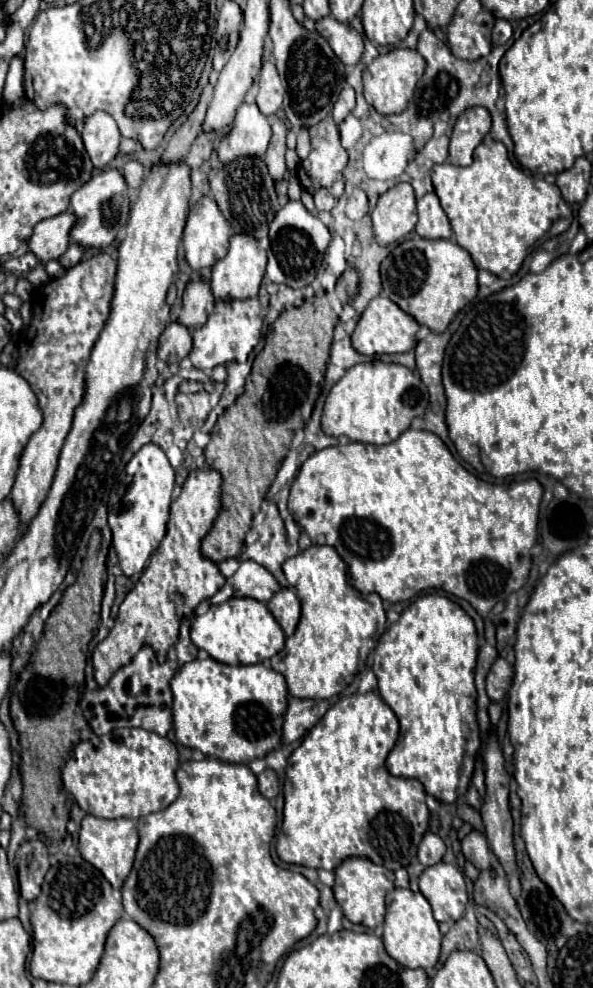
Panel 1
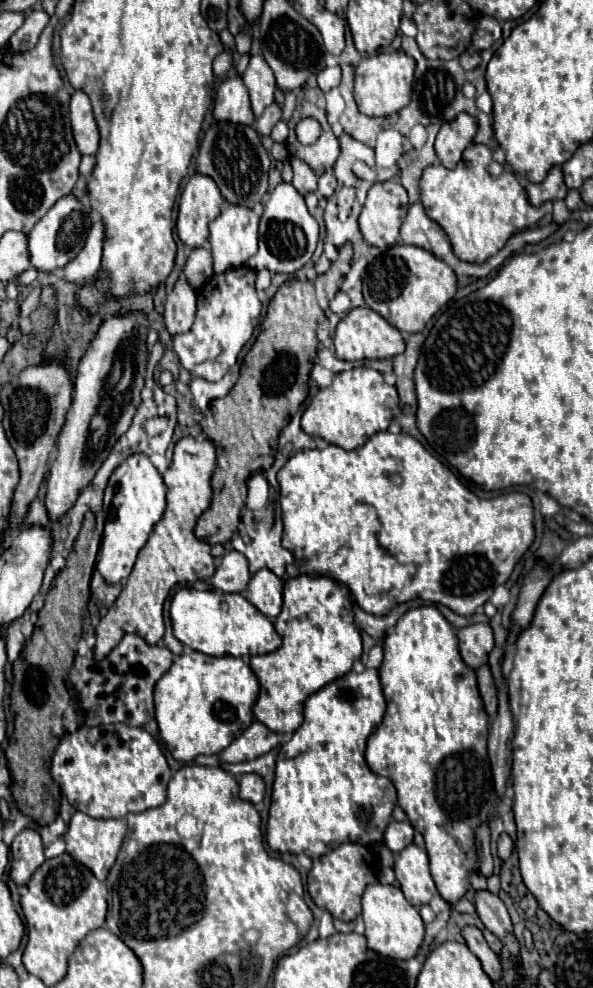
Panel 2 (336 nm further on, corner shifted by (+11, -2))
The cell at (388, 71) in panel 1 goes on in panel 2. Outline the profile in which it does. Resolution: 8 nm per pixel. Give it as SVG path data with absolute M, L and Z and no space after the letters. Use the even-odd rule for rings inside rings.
M404 51L378 53L374 57L364 57L360 61L360 65L356 67L354 95L356 95L358 109L370 117L382 117L382 115L398 113L410 101L414 67L416 67L416 61L412 57L408 57Z

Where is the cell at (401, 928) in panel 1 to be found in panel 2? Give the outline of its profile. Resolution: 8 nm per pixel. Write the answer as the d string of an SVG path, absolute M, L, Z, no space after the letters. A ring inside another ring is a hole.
M368 885L362 895L362 919L366 923L368 947L384 957L412 959L424 941L424 921L396 885Z

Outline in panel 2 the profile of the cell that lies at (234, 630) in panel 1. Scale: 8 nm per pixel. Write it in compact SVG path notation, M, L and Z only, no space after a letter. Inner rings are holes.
M180 589L170 607L174 635L182 645L192 647L204 655L212 657L244 657L244 655L266 655L280 647L282 639L276 633L272 621L262 615L250 601L240 593L222 593L222 591L196 591Z

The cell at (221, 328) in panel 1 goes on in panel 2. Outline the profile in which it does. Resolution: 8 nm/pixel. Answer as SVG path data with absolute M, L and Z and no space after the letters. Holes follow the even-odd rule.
M240 267L214 275L198 289L198 311L188 333L174 337L174 351L184 369L206 381L220 381L224 373L236 365L236 357L246 341L252 337L260 315L260 299L254 289L256 273L250 267Z

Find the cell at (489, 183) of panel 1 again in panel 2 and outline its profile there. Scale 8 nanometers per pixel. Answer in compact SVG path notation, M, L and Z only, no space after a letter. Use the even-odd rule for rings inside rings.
M470 145L464 151L464 157L454 171L442 165L426 167L420 181L422 181L420 202L426 209L426 215L446 231L452 243L454 255L460 261L468 261L468 263L484 263L486 259L496 255L514 233L534 227L540 221L540 215L546 215L546 209L548 209L548 207L532 207L528 203L526 189L518 183L516 175L512 171L502 169L502 165L492 159L492 151L486 145Z

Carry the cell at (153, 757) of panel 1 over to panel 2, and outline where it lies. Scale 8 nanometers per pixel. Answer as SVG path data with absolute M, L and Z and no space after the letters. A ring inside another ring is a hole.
M124 723L80 727L76 733L64 735L52 757L50 771L70 805L94 819L124 819L128 813L140 813L152 807L160 807L166 801L166 785L172 777L158 741L142 727L134 729Z

